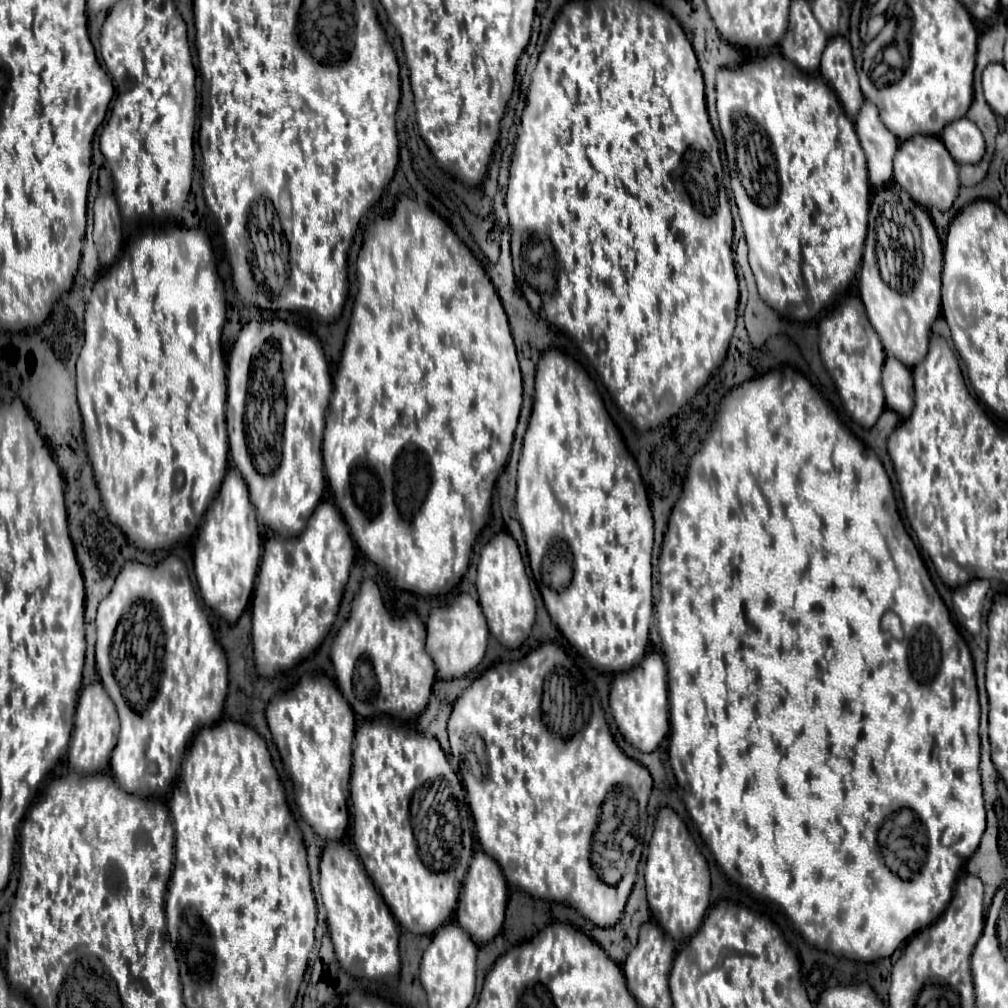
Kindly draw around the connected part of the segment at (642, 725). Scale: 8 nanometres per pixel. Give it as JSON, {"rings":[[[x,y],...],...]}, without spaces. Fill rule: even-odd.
{"rings":[[[649,653],[637,667],[615,675],[609,691],[609,709],[623,739],[643,753],[651,753],[669,733],[667,671],[659,653]]]}

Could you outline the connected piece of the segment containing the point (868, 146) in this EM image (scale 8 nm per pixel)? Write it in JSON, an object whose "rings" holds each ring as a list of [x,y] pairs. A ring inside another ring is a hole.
{"rings":[[[867,101],[857,115],[855,131],[867,155],[869,183],[875,189],[885,187],[893,179],[893,157],[899,145],[897,137],[881,123],[877,107]]]}

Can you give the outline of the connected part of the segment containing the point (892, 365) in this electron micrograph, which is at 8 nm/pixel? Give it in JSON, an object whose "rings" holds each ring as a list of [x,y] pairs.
{"rings":[[[887,357],[883,367],[883,391],[887,409],[895,411],[901,419],[913,411],[913,377],[911,371],[897,361],[895,357]]]}

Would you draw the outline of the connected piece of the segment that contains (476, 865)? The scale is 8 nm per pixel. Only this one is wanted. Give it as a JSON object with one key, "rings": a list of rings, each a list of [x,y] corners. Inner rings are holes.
{"rings":[[[477,851],[473,855],[469,873],[465,877],[465,883],[463,883],[463,889],[459,895],[457,923],[473,939],[473,943],[483,945],[501,931],[503,917],[505,917],[505,903],[507,903],[507,885],[501,875],[501,869],[489,855],[485,855],[483,851]]]}

